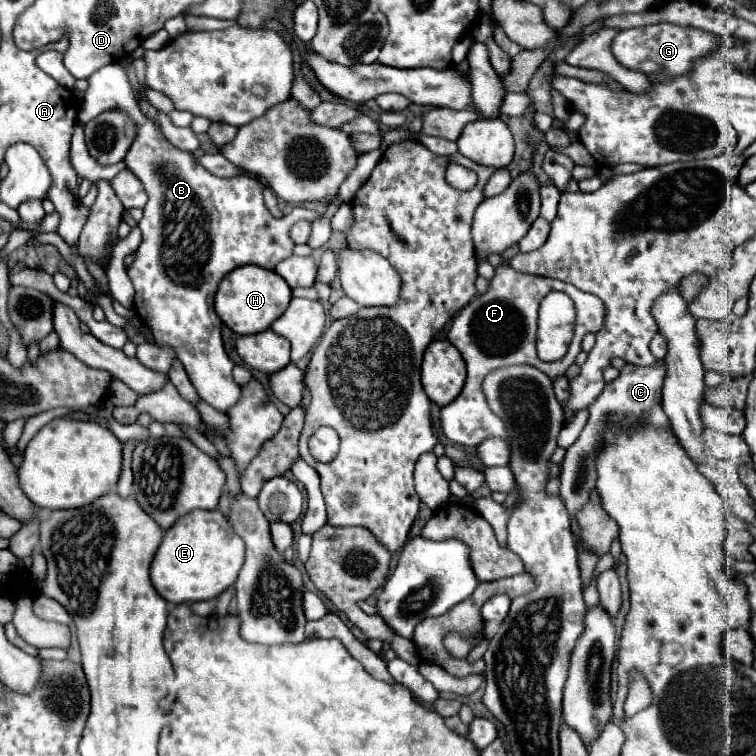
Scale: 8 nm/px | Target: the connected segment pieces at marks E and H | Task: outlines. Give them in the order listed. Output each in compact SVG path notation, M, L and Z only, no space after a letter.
M191 511L165 531L151 561L151 583L169 603L195 603L221 595L239 575L245 547L221 511Z
M241 265L225 275L215 293L215 311L219 319L237 335L251 335L269 329L269 325L283 315L291 301L291 287L269 269L259 265Z

